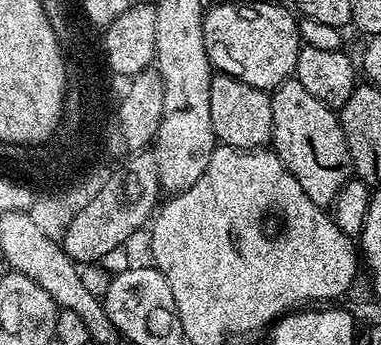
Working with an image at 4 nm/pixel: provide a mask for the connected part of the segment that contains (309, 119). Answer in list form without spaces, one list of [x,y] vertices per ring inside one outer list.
[[[290,80],[279,84],[271,94],[271,112],[273,113],[273,137],[271,139],[271,149],[277,155],[277,159],[285,165],[299,180],[299,188],[307,192],[311,199],[311,204],[322,208],[332,207],[333,201],[339,196],[339,192],[354,177],[353,165],[351,164],[351,152],[347,152],[347,140],[343,136],[341,119],[323,100],[315,100],[303,84],[295,80]]]

